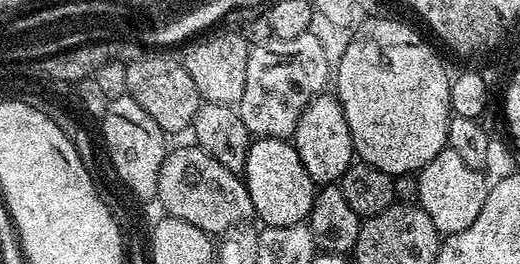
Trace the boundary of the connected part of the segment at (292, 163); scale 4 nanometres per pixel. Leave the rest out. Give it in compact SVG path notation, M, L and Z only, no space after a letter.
M271 138L253 139L248 145L248 157L242 176L252 199L253 213L258 220L260 216L261 225L273 228L294 226L307 221L318 188L306 166L302 166L302 158L296 152L295 143Z

